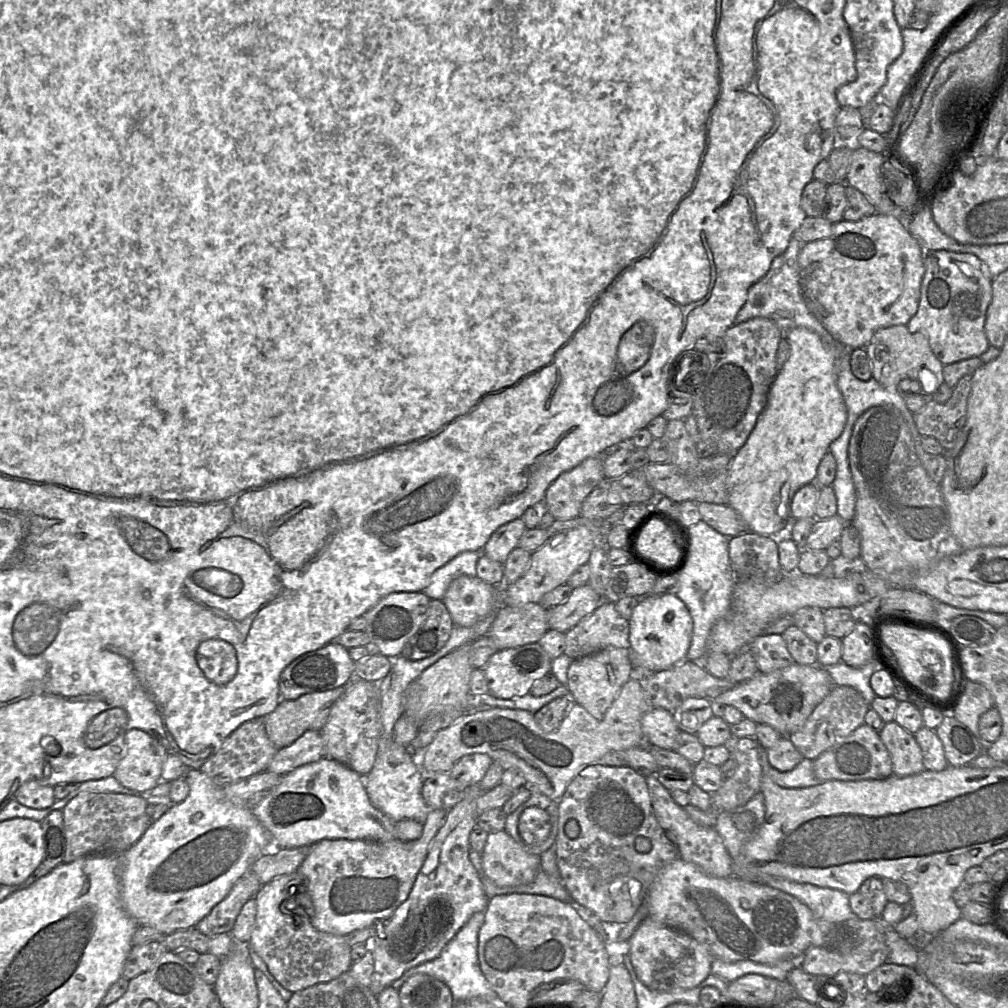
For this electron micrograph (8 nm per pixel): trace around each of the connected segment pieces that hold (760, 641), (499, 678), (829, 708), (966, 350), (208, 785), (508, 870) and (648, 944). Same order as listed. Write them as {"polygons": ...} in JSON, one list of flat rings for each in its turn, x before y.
{"polygons":[[[762,634,750,644,749,650,760,673,770,673,794,662,781,634]],[[538,642,498,650,489,658,483,668,489,694,500,699,522,697,529,694,535,681,551,672,552,661]],[[833,686,830,693,807,718,805,724,796,732,782,737,788,737,803,758,814,761,823,752,864,724,865,715,869,709,870,705,855,688]],[[924,250,925,274,920,287,920,301,916,314,906,325,909,332,923,333,930,348,943,365,980,357,990,346,985,334,987,308,992,300,992,281,988,266,978,257,968,253,946,250]],[[189,769,186,772,186,778,190,787,188,797,181,803,171,804,160,818,152,822,141,838,122,854,120,886,121,900,125,910,136,920,139,926,151,926,164,935,195,927,199,921,211,912,215,905,227,896,239,879,250,870,253,863,261,856,269,853,273,847,271,835,255,817,252,808,236,805,225,799,223,786,217,785,201,769]],[[499,831,488,833,482,866,497,886,519,886,534,881,541,870,541,857,525,851,508,833]],[[646,918,627,943,629,956,640,980,650,989,670,992,698,986,711,974,713,956,688,934]]]}

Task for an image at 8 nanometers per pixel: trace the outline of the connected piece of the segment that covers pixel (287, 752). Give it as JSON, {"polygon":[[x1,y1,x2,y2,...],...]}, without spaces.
{"polygon":[[307,730,291,745,278,749,267,771,285,775,323,757,326,757,326,749,321,731]]}

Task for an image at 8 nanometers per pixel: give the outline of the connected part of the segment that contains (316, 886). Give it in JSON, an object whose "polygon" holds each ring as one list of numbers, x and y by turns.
{"polygon":[[430,810,424,822,422,836,414,841,323,839,311,845,308,855,297,871,306,880,304,907,312,925,321,932,345,936,355,930,373,927,376,923,386,920,409,896,430,844,445,823,446,816,446,810]]}

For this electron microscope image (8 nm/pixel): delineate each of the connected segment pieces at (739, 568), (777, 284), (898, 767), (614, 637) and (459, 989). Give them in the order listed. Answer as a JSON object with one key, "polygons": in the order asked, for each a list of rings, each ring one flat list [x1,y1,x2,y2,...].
{"polygons":[[[747,531,728,539,728,553,738,579,775,583,786,575,779,563,775,537]],[[792,236,787,249,773,259,766,275,749,288,746,302,738,311,734,324,739,324,756,317,763,317,770,319,776,324,782,333,782,338,786,332,792,329,806,328,817,333,825,342,837,342,812,314,802,296,798,263,802,246,802,242,795,236]],[[885,723,879,737,889,752,893,775,904,777,925,770,922,751,914,735,898,723]],[[602,600,600,605,591,614,583,618,577,625,565,633,565,649,563,654,570,657,572,660,577,660,608,647,628,649,630,651,630,660,632,662,631,679,642,682,655,672,649,671,637,663,634,653,631,651,628,633,628,620,624,619,617,612,614,603]],[[485,912,475,913,458,931,455,937,444,947,440,955,434,960,427,961,408,969,392,986,399,990,403,983,413,975,427,974,444,982,451,990,455,1002,471,999,498,1001,498,997,483,975,478,959,478,933,483,925]]]}

